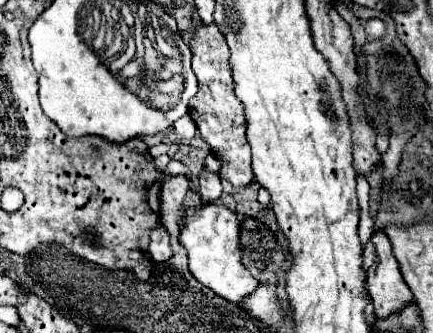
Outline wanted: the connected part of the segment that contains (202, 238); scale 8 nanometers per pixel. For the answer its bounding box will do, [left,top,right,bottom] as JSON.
[180,205,256,305]

